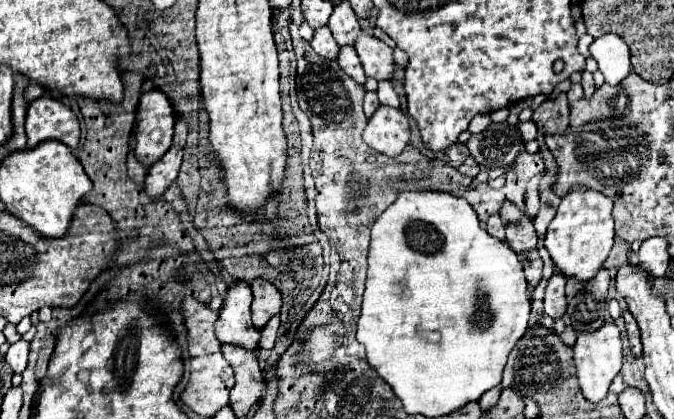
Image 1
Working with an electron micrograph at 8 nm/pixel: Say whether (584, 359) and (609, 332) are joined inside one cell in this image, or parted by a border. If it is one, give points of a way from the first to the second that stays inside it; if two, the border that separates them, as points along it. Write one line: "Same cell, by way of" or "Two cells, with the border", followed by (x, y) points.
Same cell, by way of (598, 342)

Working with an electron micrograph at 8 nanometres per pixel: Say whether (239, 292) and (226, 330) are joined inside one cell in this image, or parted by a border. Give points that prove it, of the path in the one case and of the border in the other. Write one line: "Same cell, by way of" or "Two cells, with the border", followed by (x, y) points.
Same cell, by way of (231, 311)

